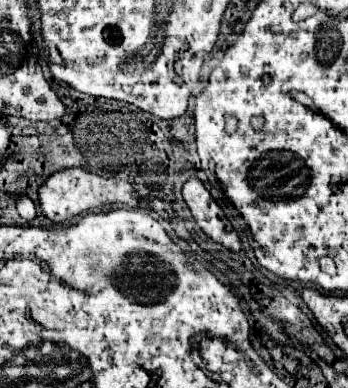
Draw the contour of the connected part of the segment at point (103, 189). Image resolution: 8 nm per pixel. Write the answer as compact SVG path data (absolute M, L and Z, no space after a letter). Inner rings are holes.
M67 168L61 172L51 174L45 184L39 188L39 204L43 214L53 222L53 224L63 224L73 220L75 216L83 214L85 210L101 208L105 204L127 204L135 206L137 204L137 194L131 188L129 182L115 182L101 178L93 172L87 172L83 168Z

